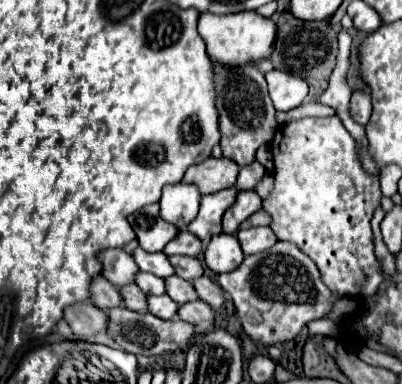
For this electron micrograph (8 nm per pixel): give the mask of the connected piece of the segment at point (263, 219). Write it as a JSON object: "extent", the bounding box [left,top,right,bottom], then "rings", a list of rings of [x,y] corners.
{"extent":[246,208,272,228],"rings":[[[260,208],[260,210],[258,210],[258,212],[254,212],[246,222],[249,225],[248,228],[270,226],[272,224],[272,218],[268,218],[268,212],[264,212],[264,210]]]}

